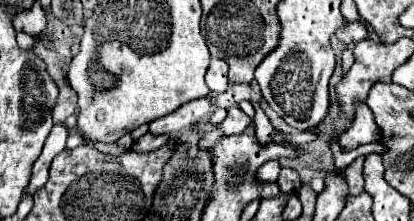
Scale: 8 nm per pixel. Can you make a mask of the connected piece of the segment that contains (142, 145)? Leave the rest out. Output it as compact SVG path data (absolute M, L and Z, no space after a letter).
M145 134L145 136L141 136L135 144L133 144L133 152L153 152L153 150L157 150L157 148L161 148L163 144L167 144L167 140L169 140L169 136L167 134L161 134L161 136L151 136L151 134Z

